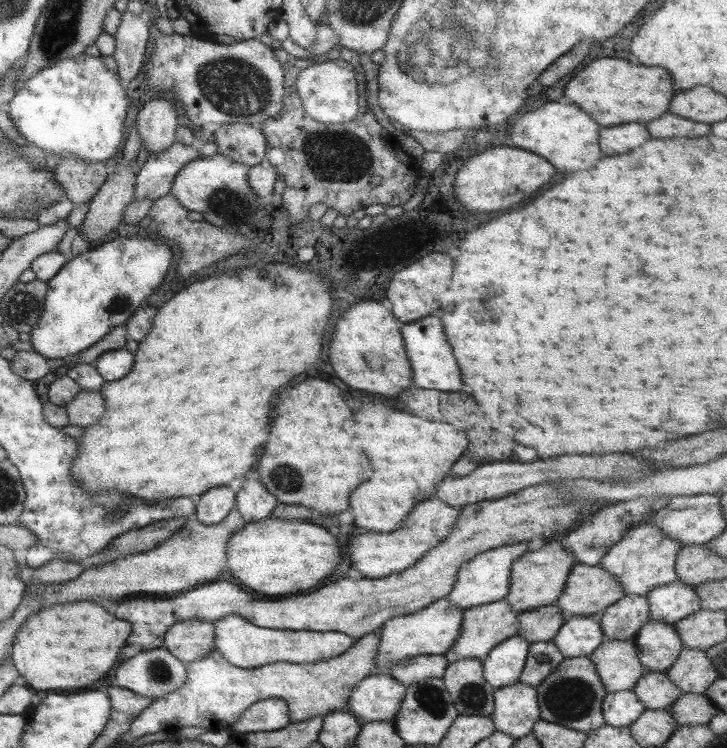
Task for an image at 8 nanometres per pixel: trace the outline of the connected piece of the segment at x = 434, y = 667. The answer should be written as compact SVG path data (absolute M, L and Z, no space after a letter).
M417 655L393 664L387 672L396 682L407 687L427 678L442 678L447 665L443 655Z

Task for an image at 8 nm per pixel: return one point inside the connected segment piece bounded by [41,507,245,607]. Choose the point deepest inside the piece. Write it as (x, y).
(192, 556)

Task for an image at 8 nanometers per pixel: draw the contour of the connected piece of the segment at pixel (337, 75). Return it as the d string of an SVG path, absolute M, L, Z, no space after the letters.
M344 58L331 59L305 68L294 82L301 98L303 110L309 118L323 124L343 124L349 122L357 111L357 88L353 68Z

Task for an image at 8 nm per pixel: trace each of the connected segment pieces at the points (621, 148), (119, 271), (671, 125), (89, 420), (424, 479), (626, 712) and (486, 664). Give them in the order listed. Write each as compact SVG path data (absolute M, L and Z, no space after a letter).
M621 124L599 130L599 150L605 156L625 154L649 138L641 124Z
M149 235L121 236L91 246L86 252L71 261L64 261L59 271L47 280L47 293L43 312L35 327L31 329L29 343L31 348L44 359L63 358L77 354L101 340L111 328L125 326L129 317L141 307L145 298L163 281L173 259L173 252L161 239Z
M661 114L659 118L645 124L651 138L673 138L673 136L705 136L709 132L707 124L697 124L681 120L673 114Z
M80 390L65 407L68 424L83 428L95 425L103 415L104 404L100 391Z
M363 404L359 410L355 410L353 422L361 430L357 436L361 440L363 454L369 456L371 474L365 482L361 482L361 486L357 486L349 494L349 508L353 512L353 520L355 520L355 526L359 526L359 530L390 533L403 525L405 517L411 513L417 502L435 498L431 494L435 494L437 482L443 480L443 476L457 461L457 456L463 453L467 440L465 440L465 436L455 432L455 428L449 424L427 422L426 419L421 420L417 416L405 414L405 412L399 412L393 408L385 408L385 406L375 406L375 404Z
M629 690L607 693L601 704L603 722L612 727L629 726L645 709Z
M519 635L495 645L482 661L483 679L494 690L518 683L529 645Z

